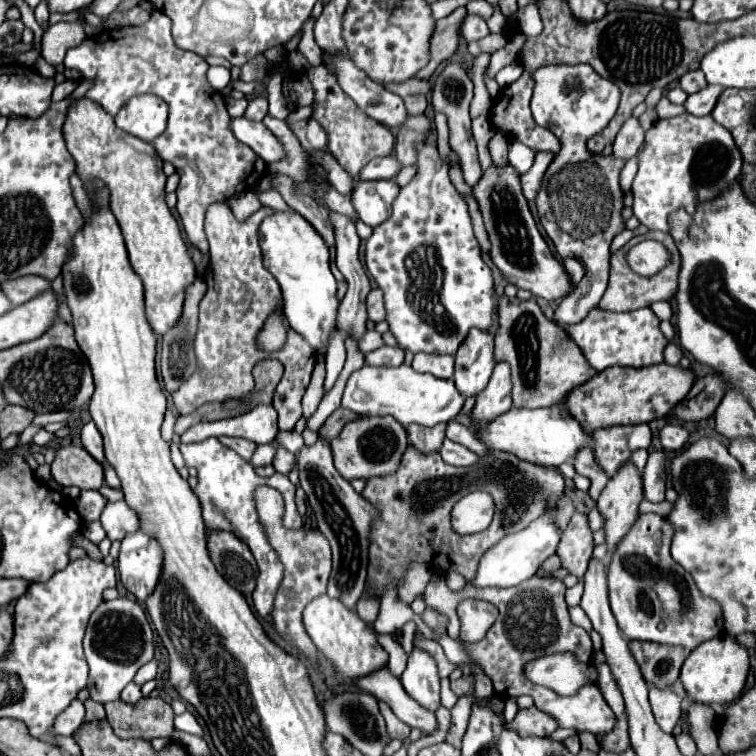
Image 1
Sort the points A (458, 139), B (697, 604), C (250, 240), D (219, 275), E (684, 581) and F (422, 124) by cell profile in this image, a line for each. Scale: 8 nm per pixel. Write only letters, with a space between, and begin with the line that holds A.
A
B E
C D
F

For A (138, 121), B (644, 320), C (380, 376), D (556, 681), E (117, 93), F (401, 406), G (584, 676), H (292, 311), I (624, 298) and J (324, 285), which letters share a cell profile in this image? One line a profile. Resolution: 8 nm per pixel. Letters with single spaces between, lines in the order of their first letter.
A
B
C F
D G
E
H J
I

